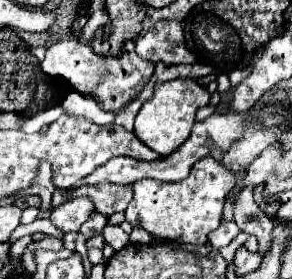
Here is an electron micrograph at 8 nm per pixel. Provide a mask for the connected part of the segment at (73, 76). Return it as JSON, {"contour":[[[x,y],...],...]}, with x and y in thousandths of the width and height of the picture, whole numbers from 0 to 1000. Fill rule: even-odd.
{"contour":[[[202,147],[161,176],[161,197],[140,226],[140,254],[168,276],[216,276],[264,333],[291,348],[318,348],[346,391],[360,398],[408,398],[428,384],[449,355],[476,348],[490,312],[524,269],[531,233],[517,219],[490,219],[462,190],[462,154],[435,147],[421,168],[414,204],[346,204],[318,190],[305,161],[284,161],[271,147]]]}

